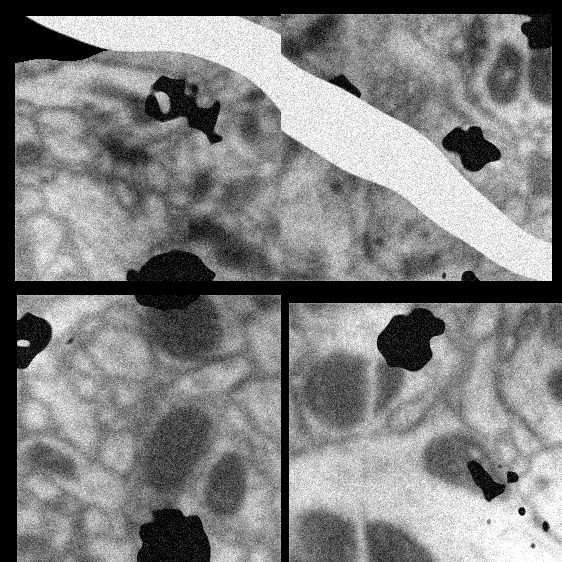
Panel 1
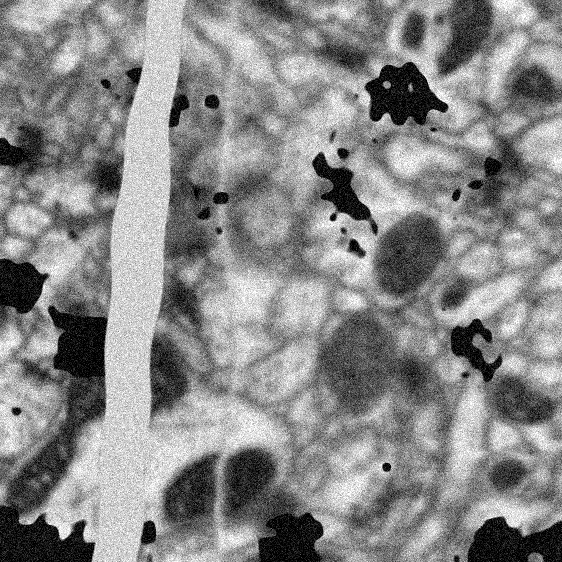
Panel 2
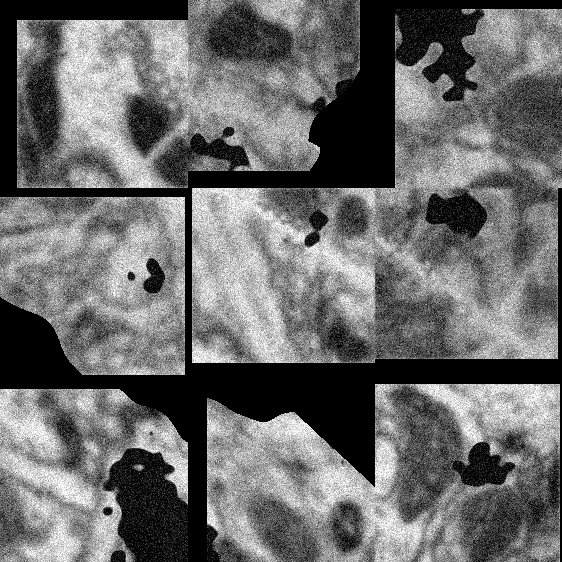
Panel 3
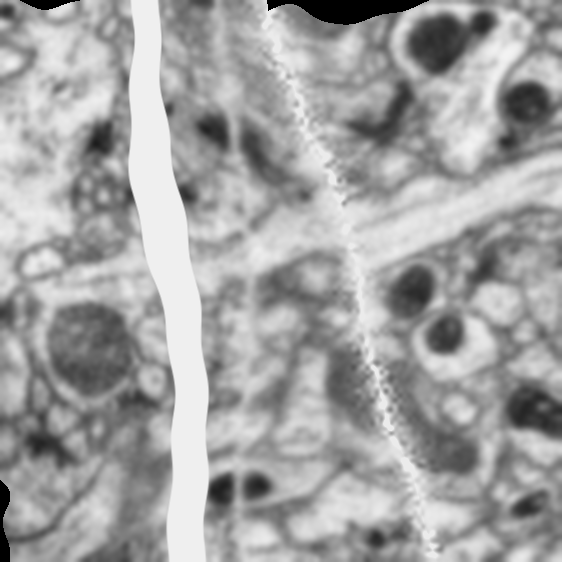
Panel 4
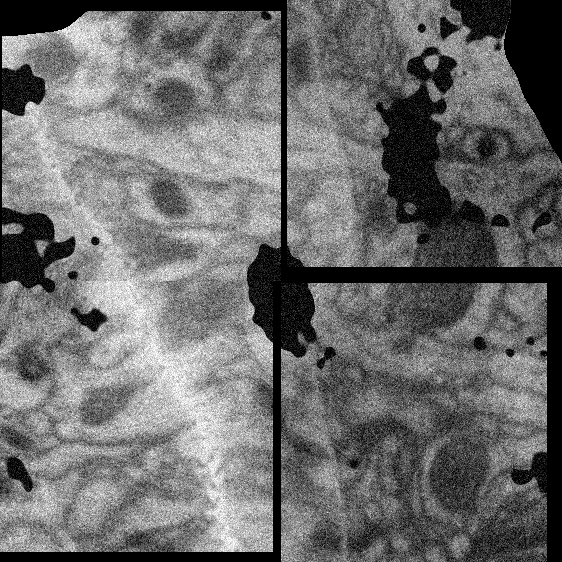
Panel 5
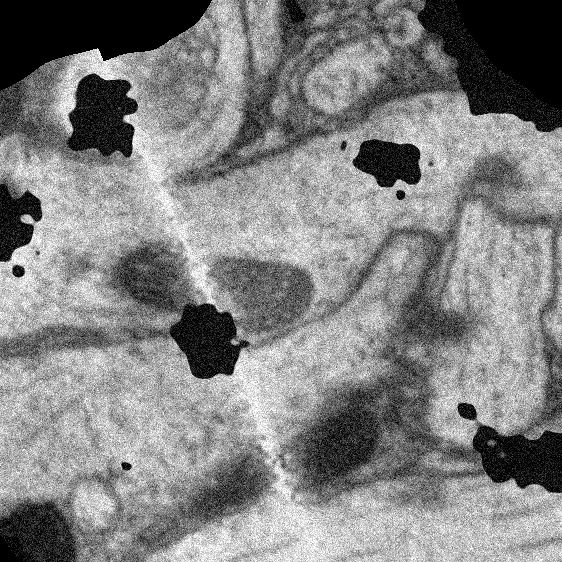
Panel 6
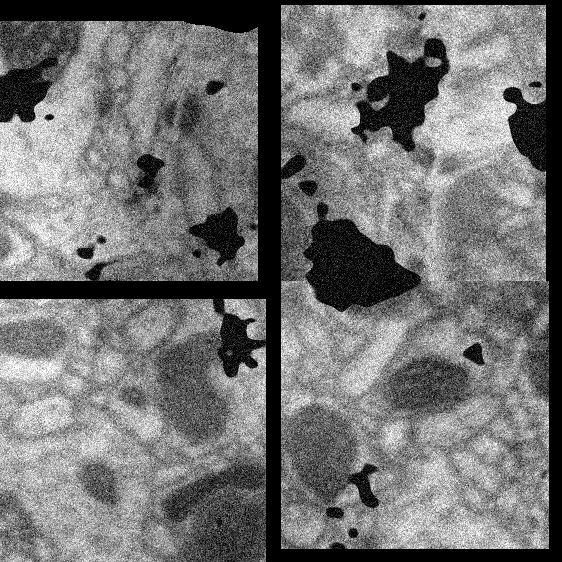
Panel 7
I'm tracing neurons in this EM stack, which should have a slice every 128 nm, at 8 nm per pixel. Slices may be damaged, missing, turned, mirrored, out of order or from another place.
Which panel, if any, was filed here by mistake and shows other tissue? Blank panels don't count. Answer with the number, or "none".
6

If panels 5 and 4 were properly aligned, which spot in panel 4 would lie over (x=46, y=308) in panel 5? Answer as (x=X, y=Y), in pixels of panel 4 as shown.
(x=500, y=358)

